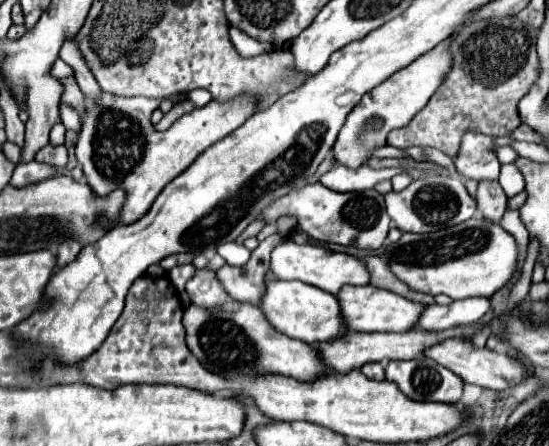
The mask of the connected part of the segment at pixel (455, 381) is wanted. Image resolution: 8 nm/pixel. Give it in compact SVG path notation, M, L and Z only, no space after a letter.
M425 357L411 361L389 361L385 379L397 383L403 395L417 401L457 403L463 391L463 381L455 373Z

